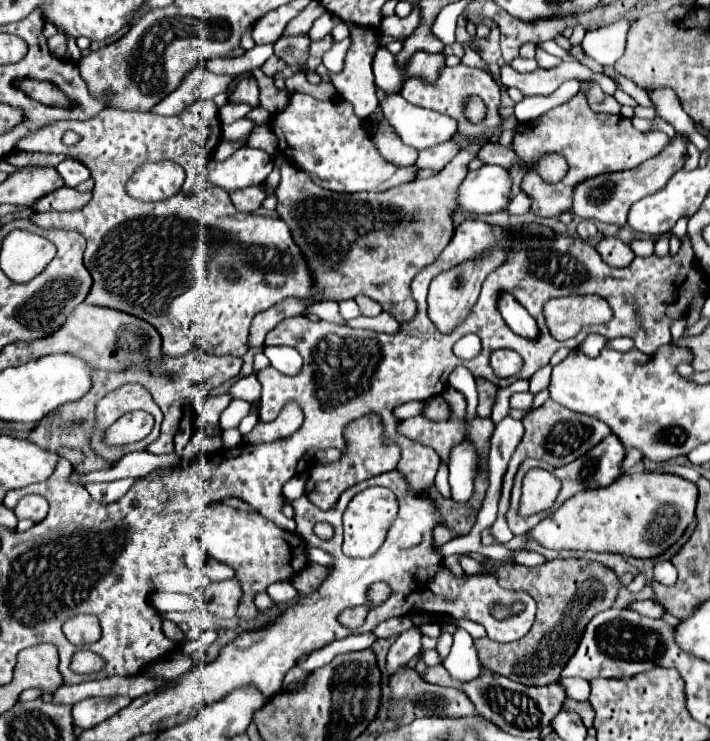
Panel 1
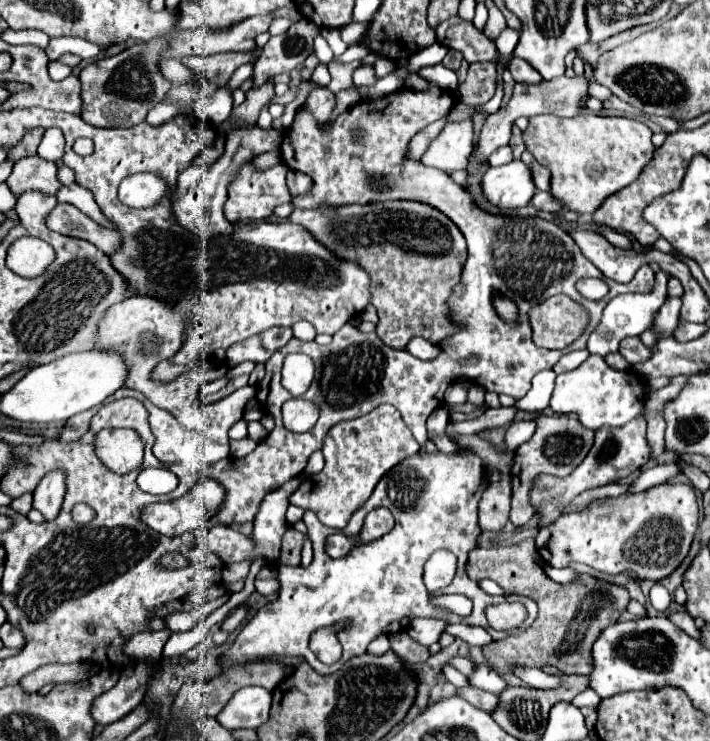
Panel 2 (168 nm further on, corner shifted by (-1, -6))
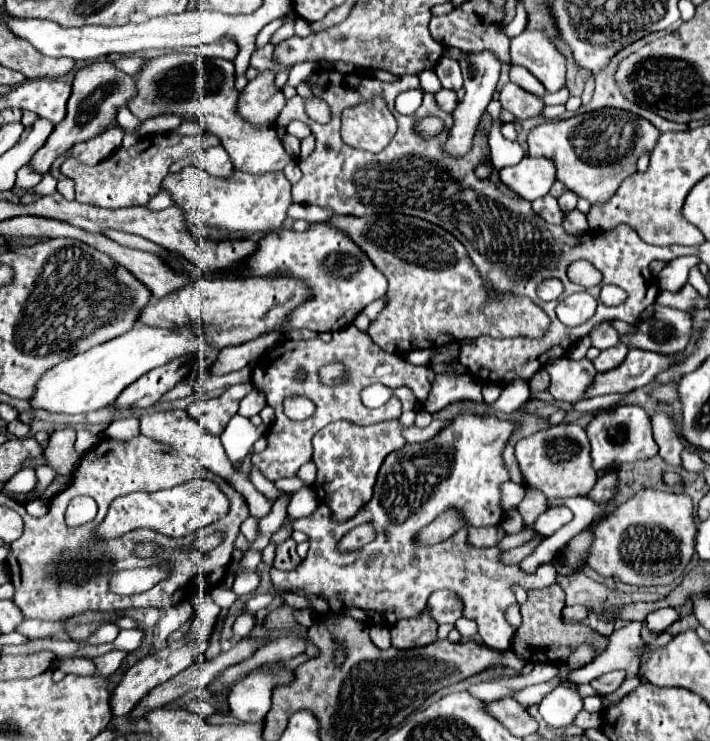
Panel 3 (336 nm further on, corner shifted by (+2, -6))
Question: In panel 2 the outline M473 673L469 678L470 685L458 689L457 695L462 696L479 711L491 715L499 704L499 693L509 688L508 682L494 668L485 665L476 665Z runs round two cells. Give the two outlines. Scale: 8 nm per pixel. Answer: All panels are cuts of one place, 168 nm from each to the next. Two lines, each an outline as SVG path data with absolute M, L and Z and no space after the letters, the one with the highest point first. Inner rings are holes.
M476 665L474 674L469 678L471 686L499 695L509 688L503 675L498 675L495 669L485 665Z
M468 685L467 688L461 688L457 690L457 695L462 696L479 711L486 712L486 714L493 714L496 707L499 704L499 695L492 694L490 692L484 691L478 687Z

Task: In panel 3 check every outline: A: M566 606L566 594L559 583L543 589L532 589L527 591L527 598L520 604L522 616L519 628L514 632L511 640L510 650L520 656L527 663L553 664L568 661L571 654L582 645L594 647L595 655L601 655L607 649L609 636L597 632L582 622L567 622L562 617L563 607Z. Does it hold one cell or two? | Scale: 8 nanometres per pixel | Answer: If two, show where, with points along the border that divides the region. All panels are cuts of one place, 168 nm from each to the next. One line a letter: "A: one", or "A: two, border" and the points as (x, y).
A: one

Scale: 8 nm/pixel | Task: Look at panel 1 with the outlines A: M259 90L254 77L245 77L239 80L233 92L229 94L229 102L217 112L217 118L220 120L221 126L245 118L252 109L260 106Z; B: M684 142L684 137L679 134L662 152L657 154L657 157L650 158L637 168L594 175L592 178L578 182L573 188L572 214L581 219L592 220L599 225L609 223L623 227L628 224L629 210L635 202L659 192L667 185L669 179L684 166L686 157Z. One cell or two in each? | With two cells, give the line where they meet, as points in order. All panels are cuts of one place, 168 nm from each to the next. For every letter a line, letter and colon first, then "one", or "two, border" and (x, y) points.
A: two, border (229, 102), (248, 103), (253, 108)
B: one

